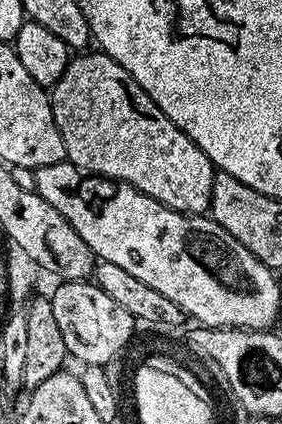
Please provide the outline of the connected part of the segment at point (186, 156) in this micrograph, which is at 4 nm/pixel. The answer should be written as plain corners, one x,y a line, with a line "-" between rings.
84,51
79,55
73,56
71,60
69,60
66,71
62,71
62,79
58,79
58,83
51,86
50,89
54,123
62,135
64,155
67,161
70,162
71,165
76,166
77,170
83,171
85,174
98,177
111,177
115,182
125,181
126,183
130,183
138,191
150,195
150,199
158,199
158,203
162,203
166,207
170,207
179,213
194,213
197,215
207,214
212,203
212,188
214,187
214,179
216,178
212,160
209,159
208,156
206,156
205,153
203,153
203,151
156,106
154,99
150,99
150,95
146,95
146,91
142,91
142,87
134,78
132,78
130,71
126,71
126,67
122,67
108,53
103,51
95,51
96,53
92,52
93,51

